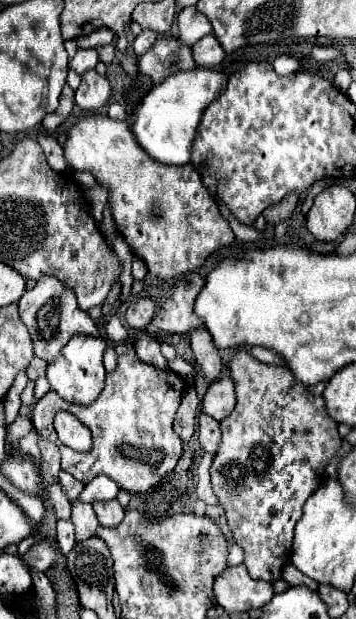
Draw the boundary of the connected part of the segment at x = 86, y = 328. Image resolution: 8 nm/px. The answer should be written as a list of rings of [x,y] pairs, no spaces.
[[[45,276],[41,280],[37,280],[35,288],[25,290],[25,294],[19,300],[19,318],[21,322],[27,326],[31,340],[33,340],[33,348],[35,348],[35,356],[53,362],[57,360],[61,348],[69,342],[71,336],[75,334],[91,334],[91,336],[99,336],[97,324],[91,320],[91,316],[87,312],[83,312],[77,306],[75,294],[69,288],[63,288],[61,294],[55,294],[55,282],[51,276]]]

